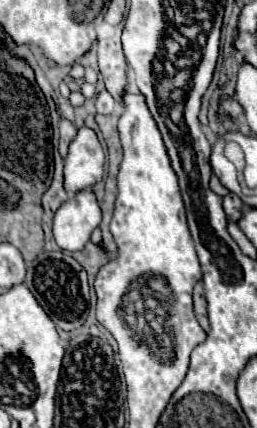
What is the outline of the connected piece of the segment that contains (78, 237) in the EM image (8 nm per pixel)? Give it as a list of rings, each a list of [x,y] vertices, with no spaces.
[[[79,190],[73,198],[61,204],[53,218],[55,242],[69,252],[81,250],[91,232],[101,224],[101,206],[93,190]]]

